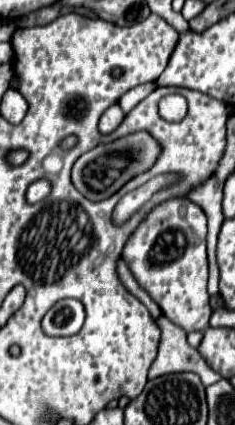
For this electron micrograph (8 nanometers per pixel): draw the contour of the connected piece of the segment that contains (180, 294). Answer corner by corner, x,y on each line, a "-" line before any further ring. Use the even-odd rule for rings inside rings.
170,199
138,225
122,251
122,259
126,259
136,281
162,307
164,315
186,333
206,329
212,315
206,291
206,231
206,213
194,201

